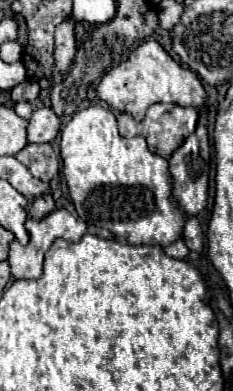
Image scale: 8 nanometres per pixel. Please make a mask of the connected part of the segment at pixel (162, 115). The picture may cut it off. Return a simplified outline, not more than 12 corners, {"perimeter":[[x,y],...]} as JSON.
{"perimeter":[[153,104],[141,122],[119,114],[125,138],[171,154],[195,132],[197,110]]}

